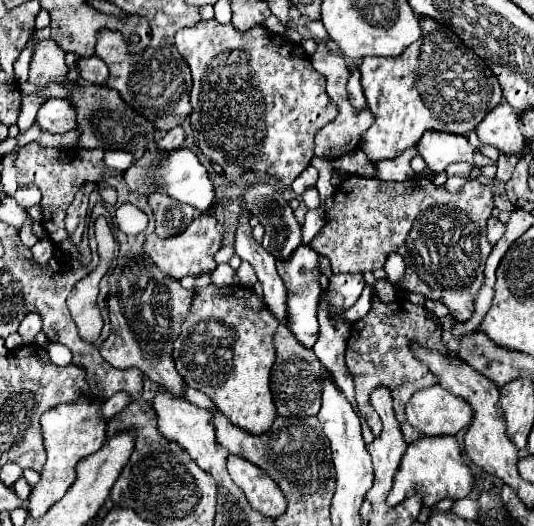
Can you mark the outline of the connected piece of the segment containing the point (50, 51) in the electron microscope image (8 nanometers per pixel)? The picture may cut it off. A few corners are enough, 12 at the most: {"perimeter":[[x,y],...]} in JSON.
{"perimeter":[[53,40],[37,44],[29,82],[45,86],[65,76],[65,52]]}

